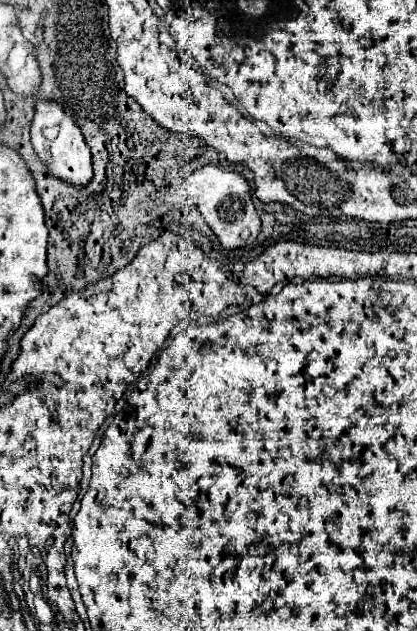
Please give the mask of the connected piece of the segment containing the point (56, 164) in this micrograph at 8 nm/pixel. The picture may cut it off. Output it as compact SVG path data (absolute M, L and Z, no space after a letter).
M36 100L34 104L34 118L30 124L32 146L40 160L50 168L50 172L62 180L68 180L74 186L84 186L92 178L92 160L90 148L84 142L82 130L72 120L70 114L62 110L62 104L54 100Z

